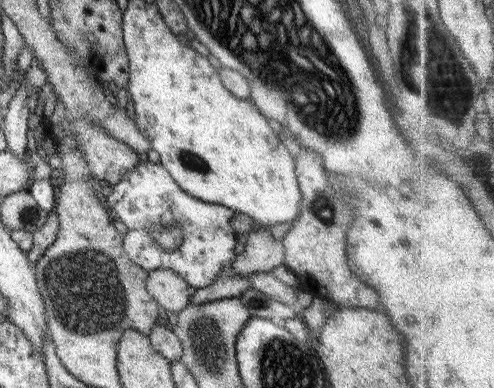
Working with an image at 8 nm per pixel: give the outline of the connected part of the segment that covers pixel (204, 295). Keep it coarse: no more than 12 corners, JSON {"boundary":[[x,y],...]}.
{"boundary":[[222,274],[198,289],[190,305],[240,298],[250,289],[247,276]]}

